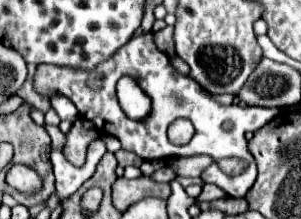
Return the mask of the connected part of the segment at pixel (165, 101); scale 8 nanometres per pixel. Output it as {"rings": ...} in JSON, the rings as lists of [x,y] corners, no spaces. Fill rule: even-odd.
{"rings":[[[152,34],[132,38],[126,46],[122,46],[122,50],[118,50],[114,54],[114,58],[100,62],[94,70],[70,70],[70,68],[62,68],[62,66],[40,64],[36,70],[36,76],[34,76],[34,84],[36,84],[38,92],[44,96],[50,96],[52,92],[60,92],[60,94],[68,96],[76,104],[80,116],[94,122],[94,126],[98,130],[114,134],[122,142],[124,150],[130,150],[144,160],[166,160],[166,158],[174,158],[174,156],[196,156],[196,154],[212,156],[214,162],[204,170],[202,180],[208,184],[220,186],[232,198],[246,196],[246,192],[252,188],[252,184],[256,180],[256,164],[254,164],[252,154],[246,148],[244,132],[268,124],[280,110],[278,108],[258,108],[258,106],[256,108],[254,106],[240,108],[238,104],[232,104],[232,106],[220,104],[218,100],[208,96],[202,90],[202,86],[198,86],[198,82],[194,82],[188,76],[178,74],[172,68],[168,56],[162,54],[154,46],[150,36]],[[122,76],[134,78],[138,82],[138,86],[142,86],[142,90],[154,102],[154,110],[144,122],[130,120],[118,104],[116,82]],[[176,118],[188,118],[196,130],[194,138],[184,146],[174,146],[166,136],[168,126]],[[226,122],[230,122],[228,130],[224,128]],[[222,158],[240,158],[246,162],[246,170],[242,170],[242,174],[230,176],[218,166],[218,160],[222,160]]]}

